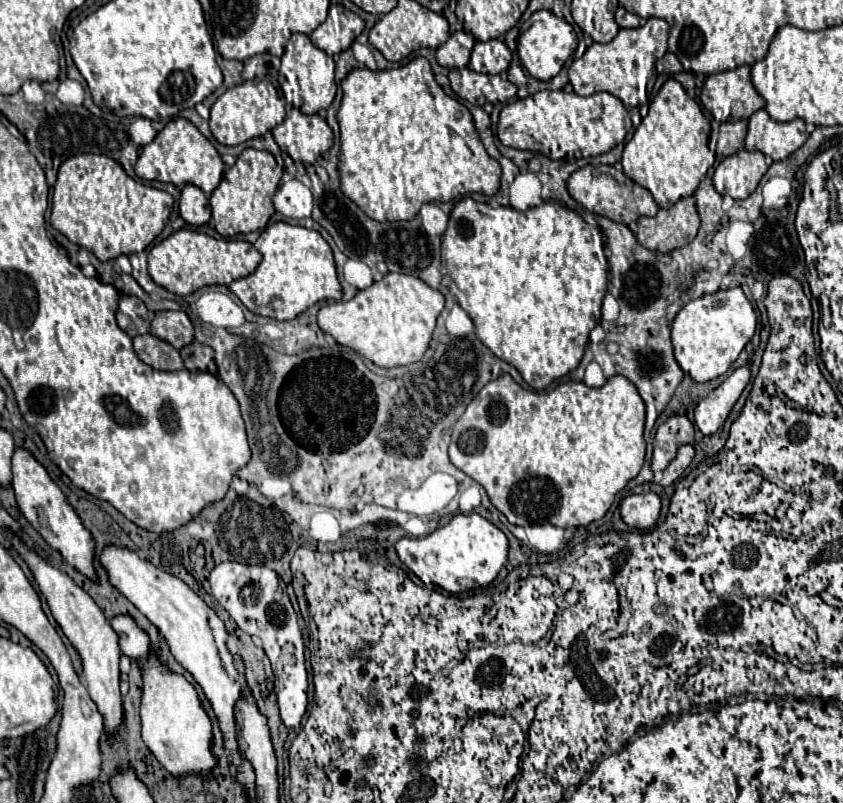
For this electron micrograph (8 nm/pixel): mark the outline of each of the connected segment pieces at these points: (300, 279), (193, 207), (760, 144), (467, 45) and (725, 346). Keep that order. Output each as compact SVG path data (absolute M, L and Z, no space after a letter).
M276 221L262 231L254 247L262 255L262 263L252 275L234 279L230 283L230 291L252 313L258 313L276 321L288 321L318 301L342 299L342 287L336 275L332 249L318 231Z
M186 185L180 195L180 215L190 225L204 225L210 221L208 197L196 185Z
M760 109L748 119L746 149L762 151L774 161L782 161L792 155L798 147L802 147L806 137L808 133L802 119L778 123L768 117L766 109Z
M464 30L456 31L450 35L448 41L444 41L436 49L436 59L442 67L462 69L468 65L468 57L470 57L470 51L472 51L474 44L475 39L470 33Z
M740 287L720 289L712 295L704 295L684 305L672 323L672 345L676 361L694 381L712 381L730 369L730 365L742 353L744 345L752 339L754 331L756 313Z

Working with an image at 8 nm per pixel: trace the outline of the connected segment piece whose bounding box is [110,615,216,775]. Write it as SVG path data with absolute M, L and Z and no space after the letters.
M120 615L110 619L112 629L120 637L120 651L130 659L138 659L142 663L144 673L144 695L142 695L142 739L154 757L162 763L166 771L172 775L186 775L190 771L198 771L202 775L210 773L216 759L210 753L212 741L212 725L206 711L200 705L196 689L182 677L158 663L158 659L150 653L148 635L138 629L132 617Z

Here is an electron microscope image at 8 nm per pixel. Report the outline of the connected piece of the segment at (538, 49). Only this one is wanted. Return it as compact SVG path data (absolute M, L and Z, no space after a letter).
M546 9L536 11L526 21L526 25L522 27L520 37L518 37L518 57L520 57L522 67L534 79L540 79L540 81L548 81L554 75L558 75L562 65L574 55L576 47L578 47L578 37L576 37L576 31L572 29L572 25L566 19L556 17L552 11L546 11Z

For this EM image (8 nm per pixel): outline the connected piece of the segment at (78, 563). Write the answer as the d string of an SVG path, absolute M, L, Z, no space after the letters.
M16 449L12 457L12 485L16 493L18 507L22 515L28 519L28 523L44 537L44 541L56 549L62 559L72 565L76 571L86 575L92 581L98 581L94 571L94 553L96 553L96 541L92 533L82 525L80 517L72 509L72 505L66 501L60 487L50 479L46 469L30 455L26 449Z

